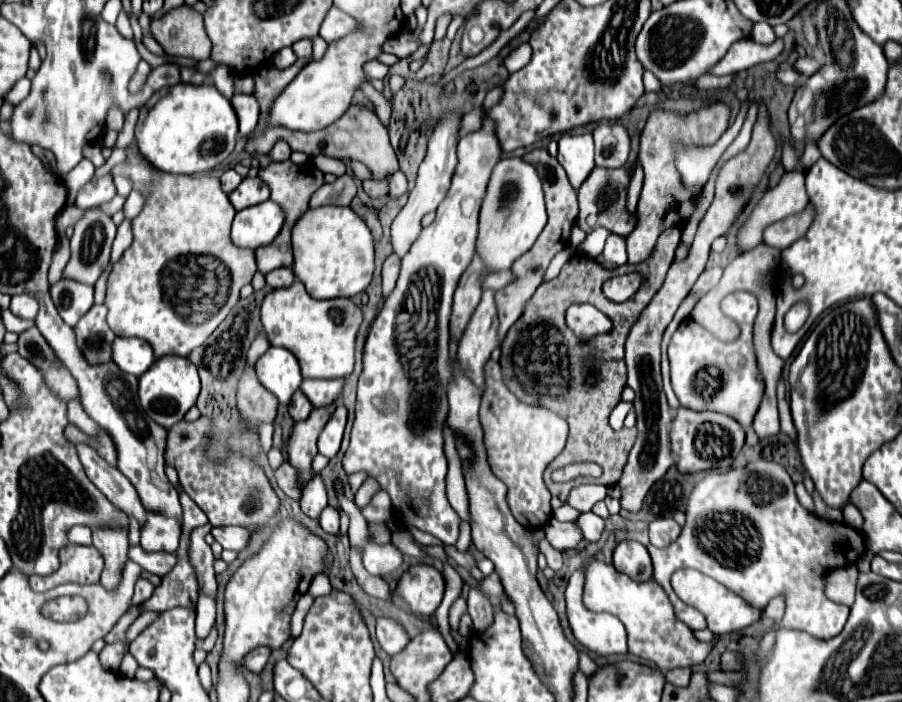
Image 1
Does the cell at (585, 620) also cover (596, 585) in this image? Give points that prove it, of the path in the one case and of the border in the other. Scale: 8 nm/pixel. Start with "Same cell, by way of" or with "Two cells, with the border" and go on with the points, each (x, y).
Two cells, with the border (584, 567), (585, 585), (582, 595), (584, 607), (588, 611), (615, 615), (622, 621), (627, 633), (628, 655)

